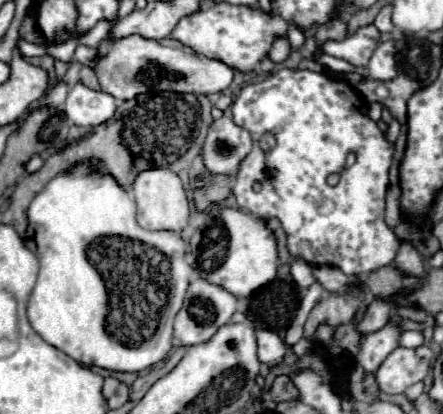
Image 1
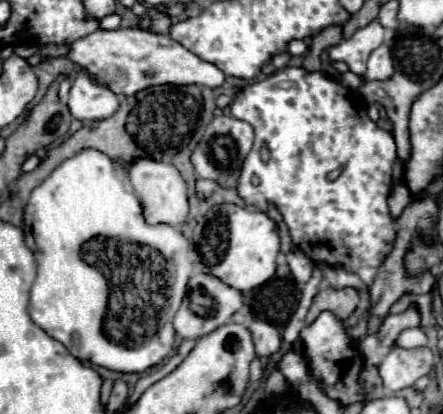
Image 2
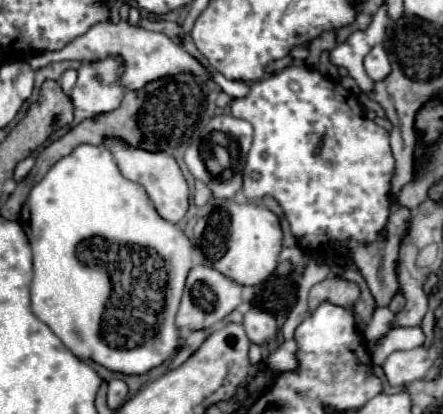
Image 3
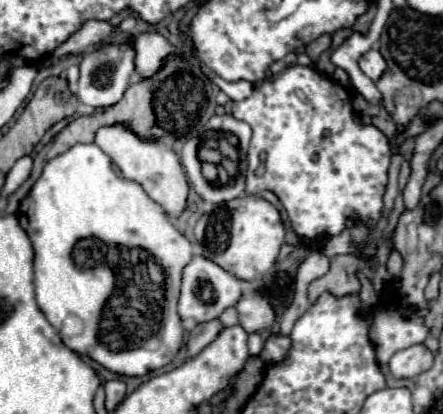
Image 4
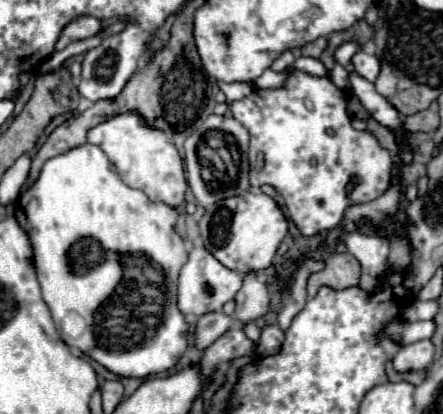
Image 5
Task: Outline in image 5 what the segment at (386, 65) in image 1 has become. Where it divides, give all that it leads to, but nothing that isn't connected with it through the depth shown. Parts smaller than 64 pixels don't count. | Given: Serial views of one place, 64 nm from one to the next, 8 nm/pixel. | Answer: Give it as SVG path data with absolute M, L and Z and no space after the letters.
M356 52L356 56L352 58L354 62L354 68L360 76L364 76L366 80L374 82L380 74L380 60L374 56L374 54L368 54L368 52Z

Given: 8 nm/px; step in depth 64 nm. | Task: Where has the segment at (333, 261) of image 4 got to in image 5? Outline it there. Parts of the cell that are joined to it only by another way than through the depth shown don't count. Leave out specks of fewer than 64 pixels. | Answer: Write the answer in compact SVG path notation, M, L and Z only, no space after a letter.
M334 254L324 260L326 268L318 274L312 274L308 280L308 296L316 296L322 286L334 290L344 290L358 286L360 280L360 262L352 254Z

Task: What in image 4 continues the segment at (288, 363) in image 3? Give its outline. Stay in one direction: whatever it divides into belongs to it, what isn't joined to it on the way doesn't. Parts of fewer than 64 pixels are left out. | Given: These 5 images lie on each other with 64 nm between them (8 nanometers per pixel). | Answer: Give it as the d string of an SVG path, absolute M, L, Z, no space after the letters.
M270 336L264 350L260 352L260 360L264 364L280 364L286 360L290 350L290 338L286 336Z

